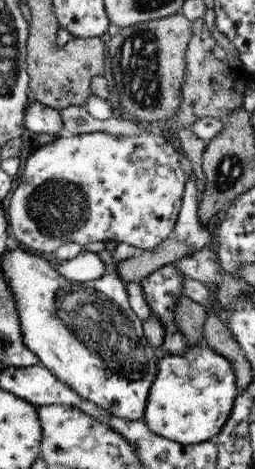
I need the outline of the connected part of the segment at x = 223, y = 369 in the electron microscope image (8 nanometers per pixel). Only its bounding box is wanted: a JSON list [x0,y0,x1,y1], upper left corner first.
[143,344,239,445]

